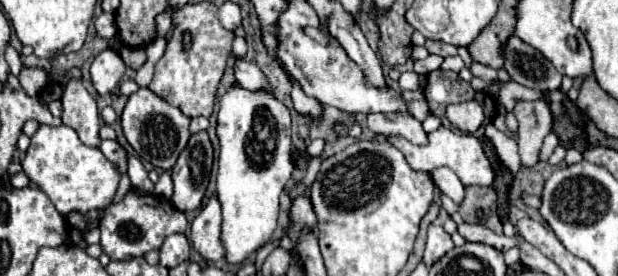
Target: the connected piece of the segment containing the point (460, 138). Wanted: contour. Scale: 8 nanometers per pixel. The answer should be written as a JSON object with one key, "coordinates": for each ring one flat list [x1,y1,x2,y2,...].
{"coordinates":[[440,126,436,132,428,134,428,144,426,146,410,144,404,138,392,138,392,144,402,150,402,154,408,160,408,164,414,170,422,170,422,172,430,174,434,168,448,166,448,168,452,168,458,174,458,178,462,180,464,186,472,186,472,184,492,186,492,182,494,182,492,164,490,164,488,156,484,154,484,148,482,148,480,140,476,136,472,136,472,134,466,134,466,132,460,132,460,130,448,130,448,128]]}

